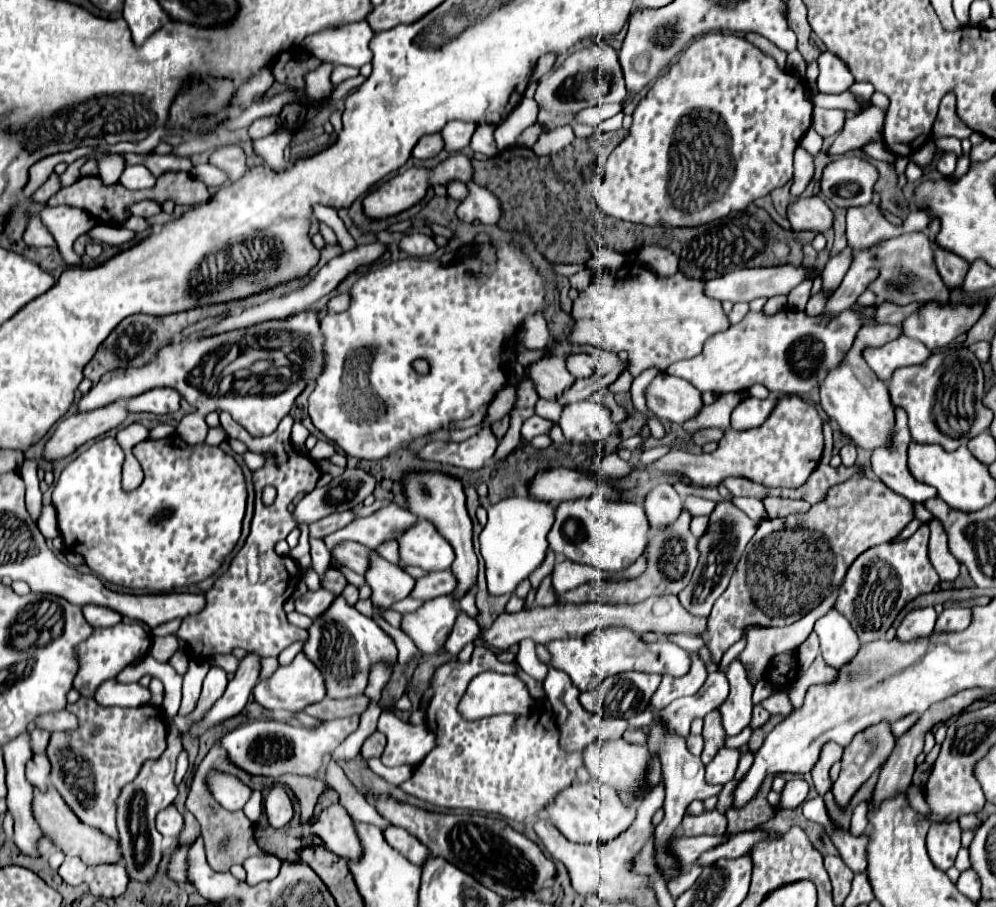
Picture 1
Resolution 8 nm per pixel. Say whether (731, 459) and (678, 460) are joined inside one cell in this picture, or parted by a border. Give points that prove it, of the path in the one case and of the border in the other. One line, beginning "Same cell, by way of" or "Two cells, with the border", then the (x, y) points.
Same cell, by way of (706, 462)

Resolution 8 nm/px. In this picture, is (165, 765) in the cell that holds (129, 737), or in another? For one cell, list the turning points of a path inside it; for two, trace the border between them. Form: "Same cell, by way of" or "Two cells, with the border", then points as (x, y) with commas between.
Two cells, with the border (127, 786), (129, 783), (134, 782), (137, 775), (140, 775), (141, 767), (144, 767), (146, 762), (158, 759), (167, 750), (166, 718)

